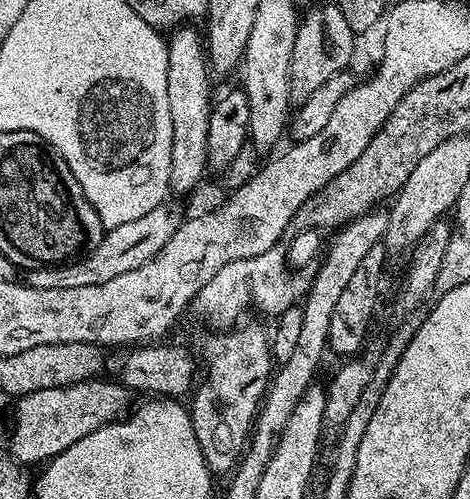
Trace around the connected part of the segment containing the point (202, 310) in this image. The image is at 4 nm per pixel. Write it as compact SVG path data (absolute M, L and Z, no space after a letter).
M283 246L271 247L266 253L258 253L258 257L246 257L238 261L230 261L230 265L222 265L202 289L192 299L191 314L196 314L212 329L231 329L241 322L240 314L247 307L257 307L264 315L275 317L286 309L297 306L308 294L309 280L303 279L290 266Z

